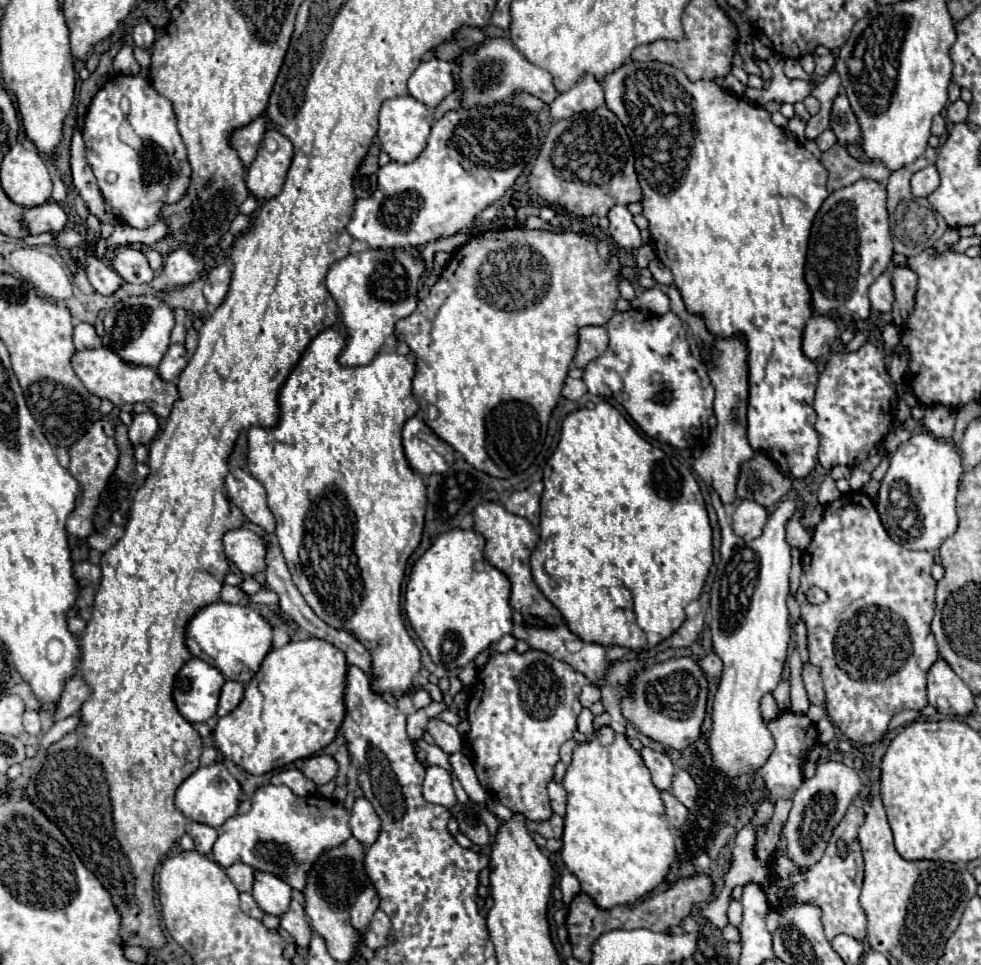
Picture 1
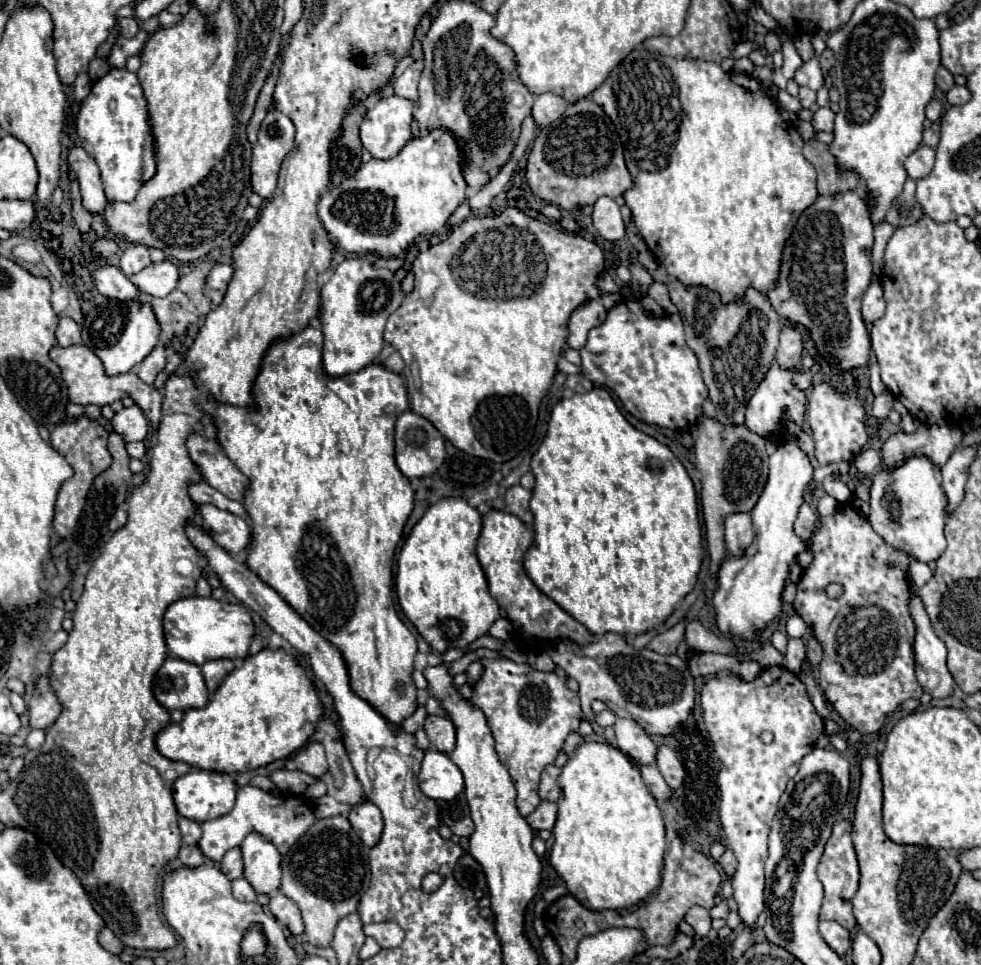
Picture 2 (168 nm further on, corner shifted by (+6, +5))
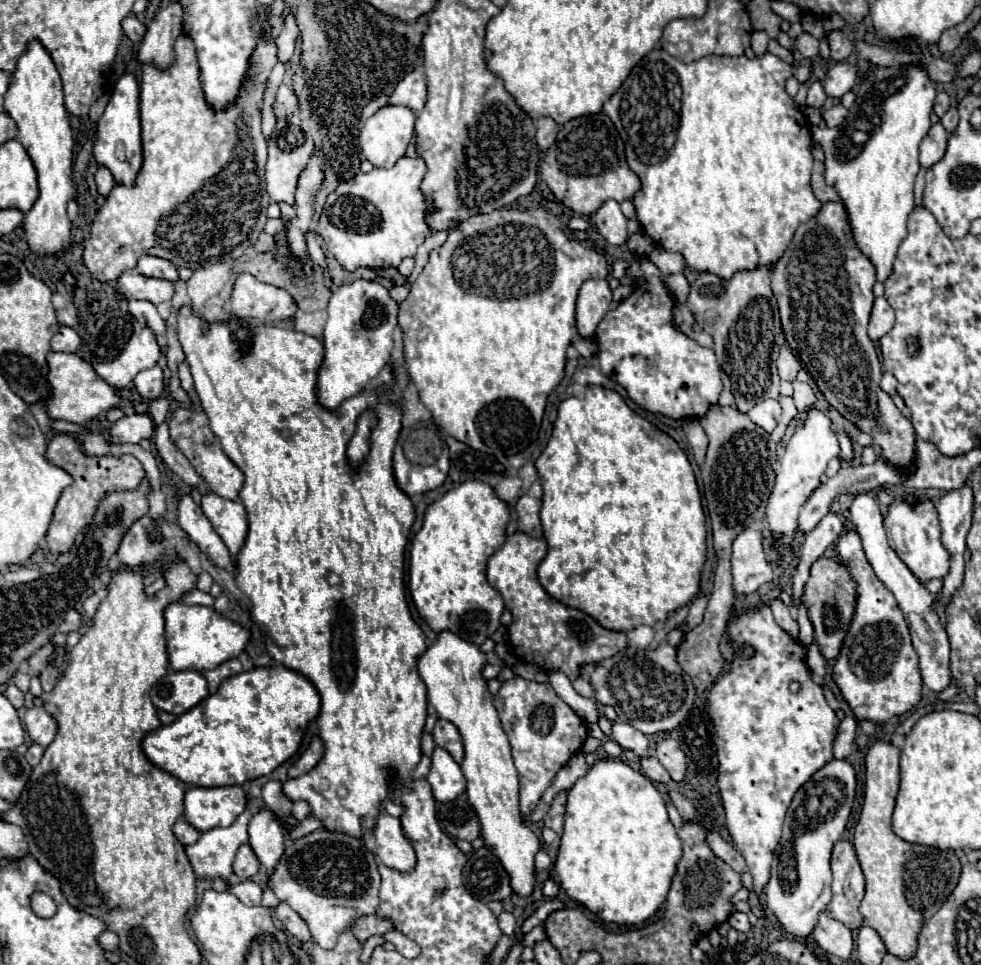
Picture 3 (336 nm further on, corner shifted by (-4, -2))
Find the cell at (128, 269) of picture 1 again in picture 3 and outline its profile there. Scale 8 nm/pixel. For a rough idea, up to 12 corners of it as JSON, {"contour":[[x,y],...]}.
{"contour":[[144,255],[136,271],[144,277],[178,281],[174,263]]}

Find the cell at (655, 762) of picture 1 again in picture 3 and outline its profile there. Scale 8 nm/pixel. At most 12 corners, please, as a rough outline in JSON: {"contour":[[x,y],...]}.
{"contour":[[626,723],[612,725],[612,739],[640,759],[650,757],[648,737]]}

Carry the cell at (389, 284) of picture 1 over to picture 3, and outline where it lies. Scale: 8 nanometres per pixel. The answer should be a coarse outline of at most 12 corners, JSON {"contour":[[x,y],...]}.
{"contour":[[366,279],[332,291],[318,401],[336,409],[390,363],[398,303]]}

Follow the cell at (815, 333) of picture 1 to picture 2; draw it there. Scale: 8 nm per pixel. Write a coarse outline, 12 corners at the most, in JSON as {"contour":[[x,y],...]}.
{"contour":[[784,326],[776,364],[800,368],[804,336],[796,326]]}

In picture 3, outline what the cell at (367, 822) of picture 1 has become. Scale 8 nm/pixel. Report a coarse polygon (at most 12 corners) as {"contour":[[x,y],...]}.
{"contour":[[398,817],[376,819],[376,857],[406,873],[416,863]]}

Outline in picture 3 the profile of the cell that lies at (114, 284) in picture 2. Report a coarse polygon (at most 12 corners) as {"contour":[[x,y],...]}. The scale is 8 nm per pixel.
{"contour":[[128,301],[128,309],[156,335],[166,331],[164,319],[150,301]]}

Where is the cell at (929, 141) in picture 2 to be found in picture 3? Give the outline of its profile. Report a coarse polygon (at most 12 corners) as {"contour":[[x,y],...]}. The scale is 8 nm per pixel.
{"contour":[[950,107],[940,121],[948,133],[958,125],[958,111]]}

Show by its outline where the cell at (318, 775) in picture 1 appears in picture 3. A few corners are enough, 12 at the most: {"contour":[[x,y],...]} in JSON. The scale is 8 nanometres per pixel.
{"contour":[[320,737],[288,769],[288,777],[306,775],[324,757]]}

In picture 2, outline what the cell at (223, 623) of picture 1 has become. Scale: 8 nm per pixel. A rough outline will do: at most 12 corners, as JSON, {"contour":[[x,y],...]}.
{"contour":[[190,596],[164,614],[168,656],[246,658],[242,604]]}

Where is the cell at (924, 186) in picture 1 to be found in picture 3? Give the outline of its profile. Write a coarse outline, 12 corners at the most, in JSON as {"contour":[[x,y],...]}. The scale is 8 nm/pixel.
{"contour":[[932,125],[920,143],[920,165],[930,169],[944,157],[948,133]]}

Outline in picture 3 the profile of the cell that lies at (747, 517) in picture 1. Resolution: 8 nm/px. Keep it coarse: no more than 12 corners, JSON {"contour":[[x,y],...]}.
{"contour":[[748,527],[732,547],[738,593],[774,581],[762,533]]}

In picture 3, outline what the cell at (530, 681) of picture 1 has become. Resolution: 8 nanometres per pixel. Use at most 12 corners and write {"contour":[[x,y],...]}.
{"contour":[[518,675],[492,701],[530,815],[588,725]]}

